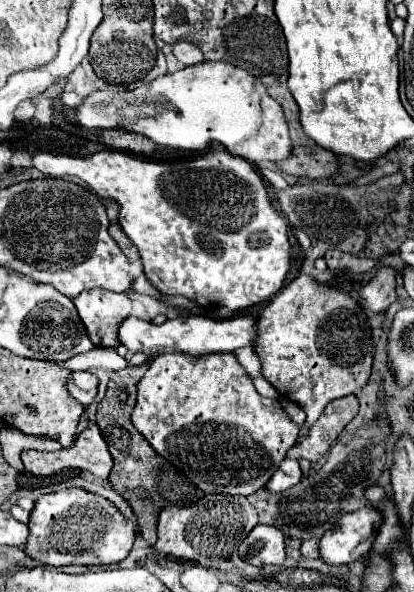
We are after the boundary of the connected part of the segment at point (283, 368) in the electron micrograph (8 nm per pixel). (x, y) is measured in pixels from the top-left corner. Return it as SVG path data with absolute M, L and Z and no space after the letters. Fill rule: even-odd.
M299 275L285 285L261 311L257 319L257 341L253 341L253 351L261 361L263 377L283 397L297 403L307 413L301 433L309 433L321 411L333 399L357 393L367 385L373 363L373 337L367 323L367 313L361 309L357 299L333 285L315 281L311 275Z

